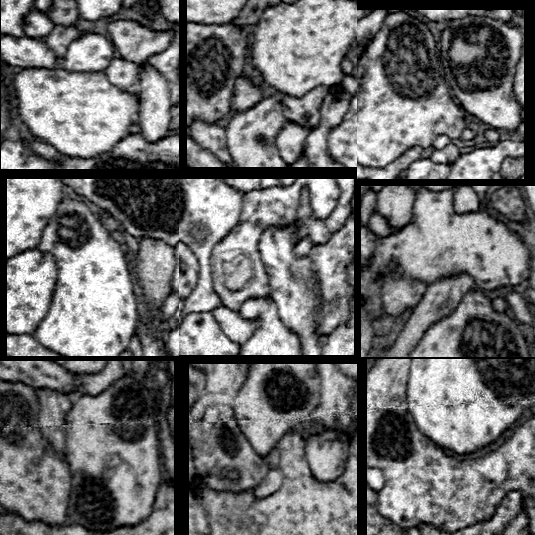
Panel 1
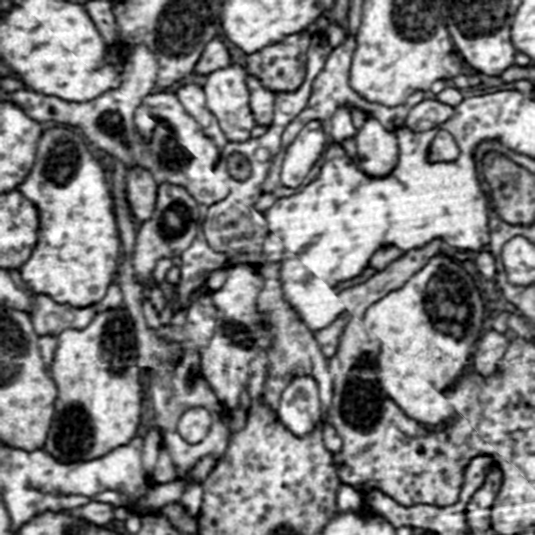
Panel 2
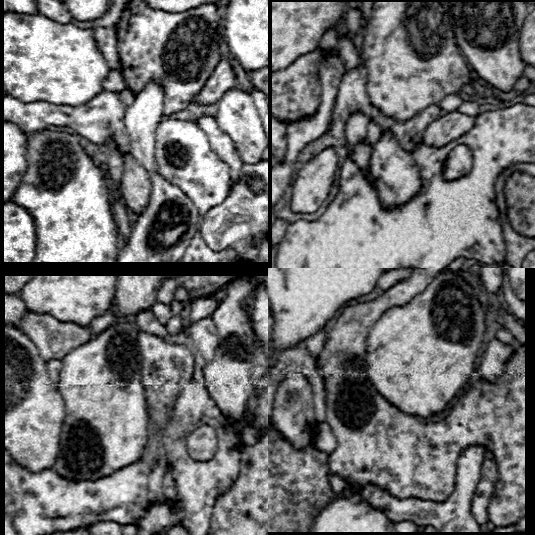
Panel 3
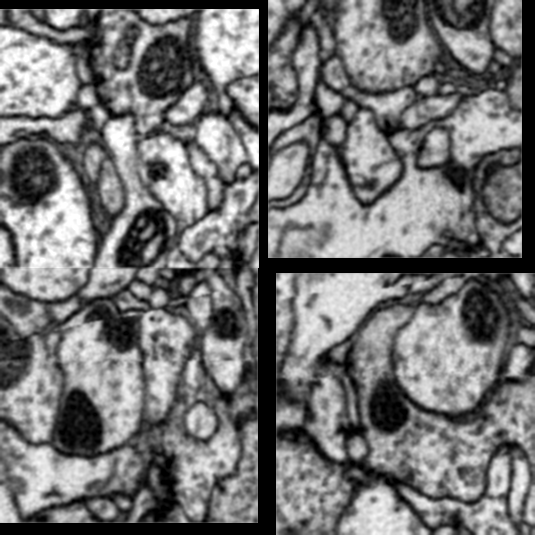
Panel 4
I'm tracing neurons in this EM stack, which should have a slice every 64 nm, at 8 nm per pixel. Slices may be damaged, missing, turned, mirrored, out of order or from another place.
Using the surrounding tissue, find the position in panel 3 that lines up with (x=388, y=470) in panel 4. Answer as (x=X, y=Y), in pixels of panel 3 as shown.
(x=357, y=467)

